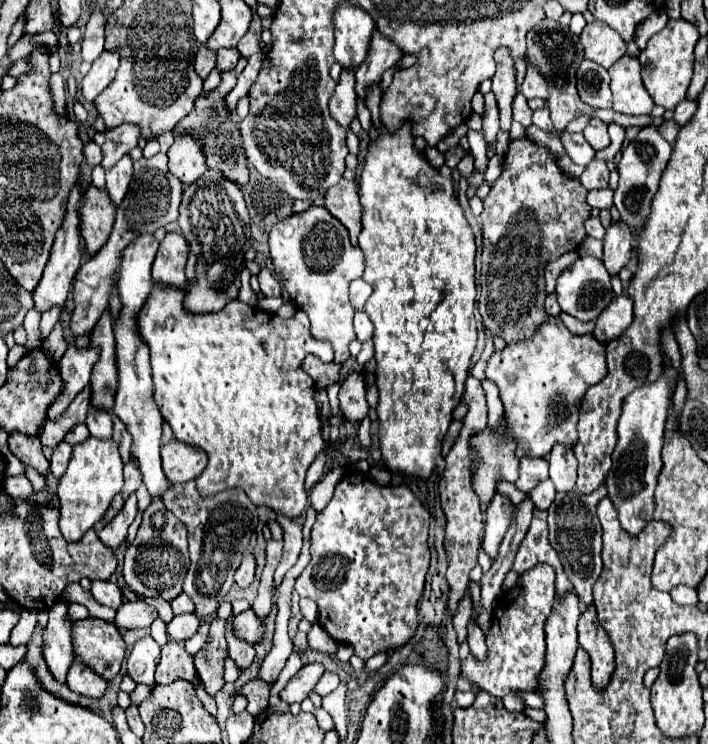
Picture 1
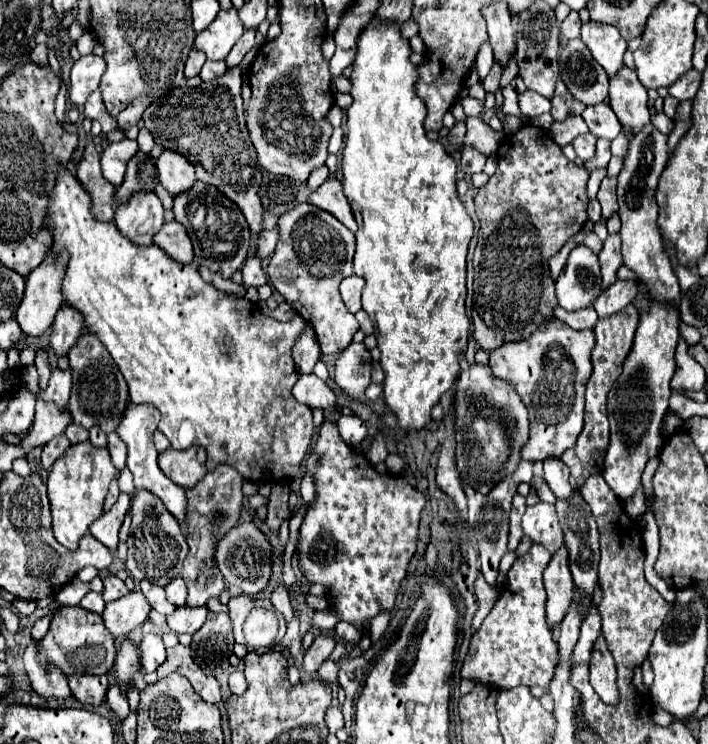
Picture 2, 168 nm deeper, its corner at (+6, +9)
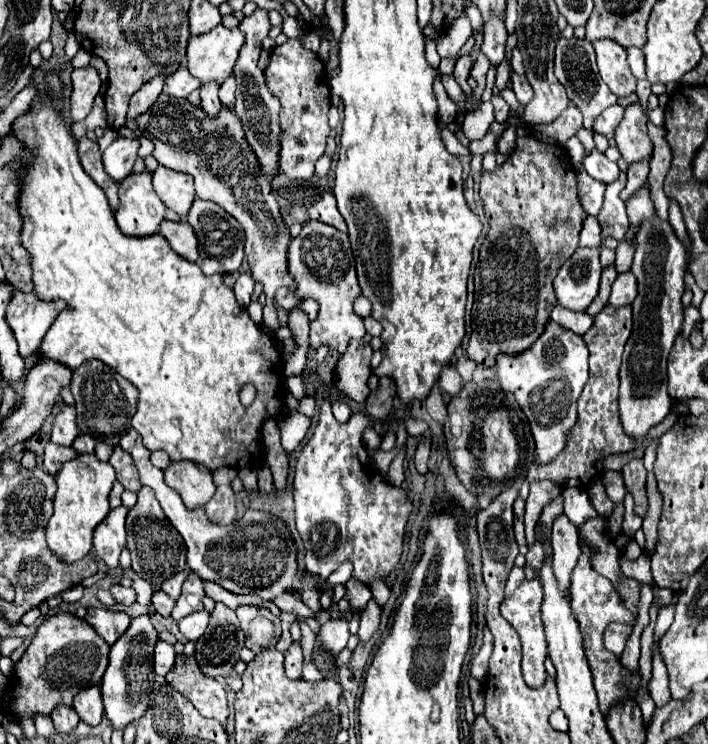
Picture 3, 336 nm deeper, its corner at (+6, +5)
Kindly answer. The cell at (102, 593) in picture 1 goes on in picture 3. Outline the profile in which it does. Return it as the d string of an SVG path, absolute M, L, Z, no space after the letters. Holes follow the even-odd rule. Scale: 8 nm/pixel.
M115 584L111 588L111 594L115 596L115 600L121 604L121 606L131 606L135 602L135 590L133 588L125 588L121 584Z

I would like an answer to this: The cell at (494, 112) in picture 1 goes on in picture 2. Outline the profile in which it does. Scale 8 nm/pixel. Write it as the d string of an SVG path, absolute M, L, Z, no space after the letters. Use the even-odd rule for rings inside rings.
M493 64L493 68L491 68L491 72L487 74L487 78L481 82L483 84L483 88L485 88L485 92L495 92L497 88L499 88L499 78L501 78L501 68L499 68L499 64Z

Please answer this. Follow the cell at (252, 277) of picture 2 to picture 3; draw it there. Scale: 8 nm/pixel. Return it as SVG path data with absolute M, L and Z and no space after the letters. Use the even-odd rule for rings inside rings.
M241 274L239 278L237 278L237 284L235 284L235 298L237 298L237 302L243 306L243 308L247 308L249 304L251 304L251 292L253 292L253 286L255 286L255 280L253 280L253 276L251 274Z

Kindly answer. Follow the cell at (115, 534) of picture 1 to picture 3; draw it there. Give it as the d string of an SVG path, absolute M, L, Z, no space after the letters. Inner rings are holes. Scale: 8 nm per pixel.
M121 504L107 514L99 528L95 528L93 552L99 560L107 564L109 570L119 568L119 554L125 548L125 516L127 508L123 508Z

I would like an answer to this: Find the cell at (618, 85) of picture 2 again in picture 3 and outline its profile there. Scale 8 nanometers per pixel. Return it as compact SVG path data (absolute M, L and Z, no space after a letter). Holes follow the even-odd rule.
M639 104L627 108L627 116L615 130L615 144L619 154L629 162L645 162L653 156L653 144L647 136L647 118Z

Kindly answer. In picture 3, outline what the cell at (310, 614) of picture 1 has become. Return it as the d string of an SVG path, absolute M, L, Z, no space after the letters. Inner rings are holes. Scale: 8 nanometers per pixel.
M345 560L345 562L327 578L327 582L329 582L331 586L343 584L343 582L347 582L347 580L351 578L351 574L353 574L353 564L351 564L349 560Z

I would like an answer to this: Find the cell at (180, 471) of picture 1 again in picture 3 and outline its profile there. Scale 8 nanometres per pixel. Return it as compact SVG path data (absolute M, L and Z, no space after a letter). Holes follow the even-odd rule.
M189 460L169 464L165 468L165 482L169 488L179 492L189 510L205 506L217 490L213 484L213 474L201 464L191 464Z

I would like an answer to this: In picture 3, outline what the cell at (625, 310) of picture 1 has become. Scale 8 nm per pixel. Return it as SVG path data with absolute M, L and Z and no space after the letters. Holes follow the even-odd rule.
M623 272L617 276L617 280L613 282L613 290L611 290L611 298L609 304L611 306L627 306L635 300L637 296L637 280L633 276L633 272Z

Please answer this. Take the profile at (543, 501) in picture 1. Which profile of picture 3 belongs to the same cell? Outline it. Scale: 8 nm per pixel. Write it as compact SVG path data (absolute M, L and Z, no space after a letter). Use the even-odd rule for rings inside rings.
M565 514L555 518L553 522L551 544L555 550L553 570L555 570L559 588L567 590L571 568L575 568L575 560L579 558L579 530L575 524L571 524L571 520L567 520Z

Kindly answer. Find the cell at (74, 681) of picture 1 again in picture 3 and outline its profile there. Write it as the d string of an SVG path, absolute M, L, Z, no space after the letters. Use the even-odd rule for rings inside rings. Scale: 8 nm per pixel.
M91 686L79 692L79 696L75 696L73 708L85 724L97 726L103 718L103 700L101 700L99 686Z

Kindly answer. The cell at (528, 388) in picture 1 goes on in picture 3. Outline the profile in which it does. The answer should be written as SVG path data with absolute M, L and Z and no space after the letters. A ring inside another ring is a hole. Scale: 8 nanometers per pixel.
M549 320L541 338L527 352L519 356L499 356L497 360L495 370L501 386L515 394L515 400L529 418L541 464L555 458L567 444L567 432L577 420L577 400L589 376L587 356L587 346L579 334Z

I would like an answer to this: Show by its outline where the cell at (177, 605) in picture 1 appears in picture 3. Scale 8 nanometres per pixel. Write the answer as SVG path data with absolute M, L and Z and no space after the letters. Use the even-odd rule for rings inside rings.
M177 572L175 576L171 576L171 578L167 578L163 584L161 584L161 588L173 598L173 600L177 600L179 598L179 592L181 592L181 586L183 586L183 582L187 580L187 572Z

